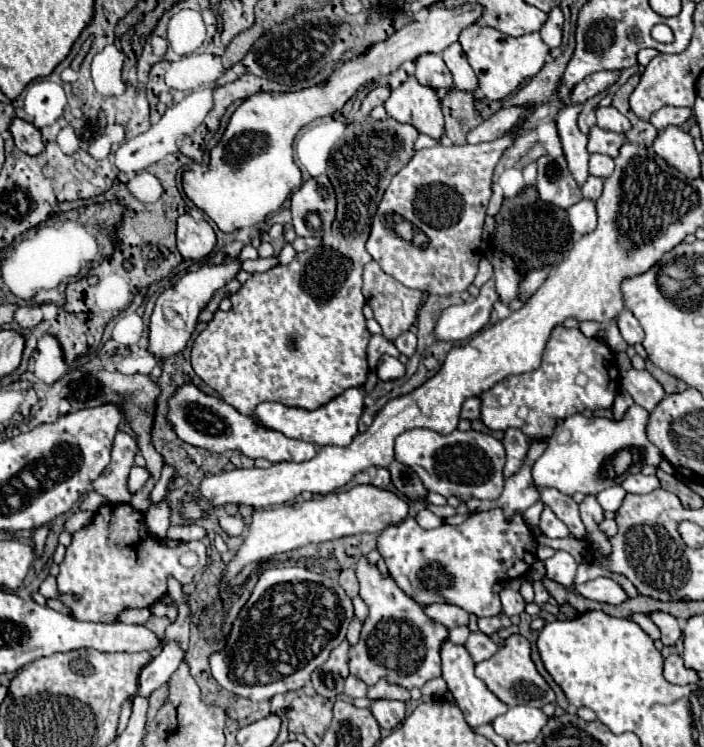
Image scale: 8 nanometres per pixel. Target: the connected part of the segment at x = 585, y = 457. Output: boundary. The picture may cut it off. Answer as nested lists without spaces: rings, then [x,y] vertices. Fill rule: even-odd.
[[[637,404],[629,406],[629,410],[623,414],[621,420],[609,420],[605,416],[585,418],[583,414],[573,414],[565,418],[565,422],[561,422],[555,428],[553,436],[549,438],[547,450],[533,464],[535,484],[539,488],[553,486],[569,496],[573,496],[575,492],[599,494],[609,486],[621,484],[627,476],[637,474],[643,466],[659,466],[663,456],[659,448],[651,444],[647,438],[647,422],[649,422],[649,412],[645,412],[645,408]],[[617,450],[641,452],[641,458],[633,462],[627,472],[615,474],[611,466],[611,458],[615,456]]]

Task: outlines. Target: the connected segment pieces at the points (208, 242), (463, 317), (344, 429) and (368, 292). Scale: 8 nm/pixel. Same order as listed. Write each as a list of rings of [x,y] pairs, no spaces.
[[[183,214],[177,218],[177,248],[183,258],[203,260],[215,248],[215,232],[203,218]]]
[[[489,280],[481,286],[481,292],[477,298],[471,298],[469,302],[445,308],[435,326],[433,336],[439,340],[471,338],[489,322],[495,302],[499,302],[499,296],[495,290],[495,282]]]
[[[347,388],[343,394],[339,394],[329,404],[325,404],[317,410],[291,408],[291,406],[279,404],[279,402],[261,402],[255,408],[253,418],[259,424],[263,424],[265,428],[279,430],[289,438],[305,440],[305,442],[311,442],[317,446],[347,446],[353,440],[353,436],[357,434],[357,422],[363,414],[363,398],[365,398],[363,388]]]
[[[375,260],[365,264],[363,268],[363,296],[367,298],[367,304],[371,306],[375,320],[381,324],[383,334],[393,342],[401,332],[409,330],[417,318],[417,310],[421,306],[423,294],[419,290],[405,288],[401,282],[397,282],[393,276],[385,274]]]

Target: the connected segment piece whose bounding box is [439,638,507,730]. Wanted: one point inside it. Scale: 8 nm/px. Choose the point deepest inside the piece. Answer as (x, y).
(479, 706)

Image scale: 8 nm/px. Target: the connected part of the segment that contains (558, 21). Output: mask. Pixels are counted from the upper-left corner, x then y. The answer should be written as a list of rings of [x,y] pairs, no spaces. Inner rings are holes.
[[[551,8],[551,12],[547,12],[549,20],[545,20],[545,24],[541,26],[539,34],[543,38],[543,42],[551,48],[557,48],[561,44],[561,30],[563,30],[563,12],[561,8]]]

